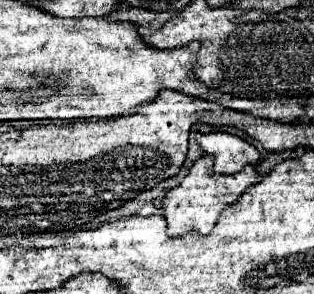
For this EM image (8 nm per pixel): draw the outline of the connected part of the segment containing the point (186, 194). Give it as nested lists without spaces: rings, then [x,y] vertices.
[[[209,155],[199,157],[195,161],[195,165],[191,167],[191,171],[187,173],[187,177],[175,189],[171,189],[163,199],[163,217],[167,219],[167,235],[181,237],[189,231],[209,235],[217,223],[219,213],[227,205],[233,205],[259,179],[261,177],[257,175],[257,171],[251,165],[247,165],[243,171],[239,171],[235,175],[215,175],[211,157]]]

